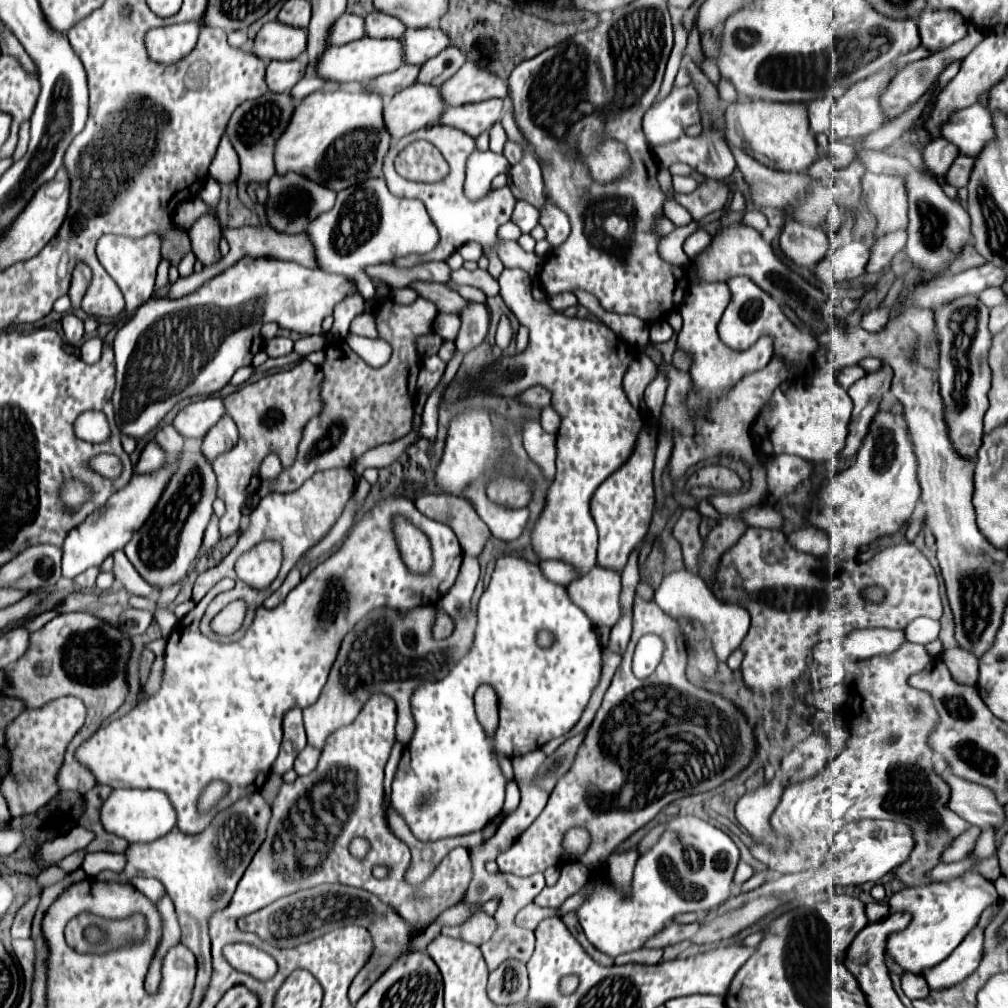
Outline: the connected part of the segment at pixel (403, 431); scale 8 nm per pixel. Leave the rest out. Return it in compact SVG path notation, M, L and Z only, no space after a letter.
M418 297L414 303L410 305L398 305L390 299L380 299L374 305L374 323L378 329L378 337L384 339L386 343L392 345L392 357L390 361L380 367L380 369L372 369L360 355L356 355L344 341L334 341L328 343L328 347L324 349L326 359L322 363L322 383L320 383L320 399L322 399L322 409L320 415L314 415L306 427L304 427L304 435L298 447L298 457L296 463L292 465L292 469L284 469L282 475L278 477L278 481L266 483L262 481L258 495L264 497L270 491L278 491L278 493L292 493L296 491L306 479L310 479L316 471L326 471L332 467L352 467L352 463L364 455L368 449L374 449L382 443L392 443L402 439L404 435L408 435L412 431L412 419L414 419L414 397L416 397L416 379L418 379L418 371L420 371L420 355L416 349L416 339L422 335L430 335L432 333L432 323L438 315L436 305L430 299Z

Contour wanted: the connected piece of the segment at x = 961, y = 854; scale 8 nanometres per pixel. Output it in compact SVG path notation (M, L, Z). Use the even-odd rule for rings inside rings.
M970 827L966 833L962 833L960 837L956 837L952 841L952 845L944 851L942 861L948 863L948 861L960 861L960 859L964 859L970 851L974 851L974 845L976 845L980 833L982 831L978 827Z

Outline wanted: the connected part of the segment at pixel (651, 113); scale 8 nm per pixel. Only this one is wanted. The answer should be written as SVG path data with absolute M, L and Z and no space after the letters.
M690 85L672 89L666 99L644 113L642 121L646 141L652 149L680 139L694 123L700 123L700 111L698 95Z

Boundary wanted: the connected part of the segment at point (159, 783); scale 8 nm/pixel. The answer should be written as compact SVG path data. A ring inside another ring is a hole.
M386 499L380 501L370 515L362 517L356 527L350 531L344 545L330 555L324 563L310 571L306 579L296 585L288 597L274 609L264 609L262 605L256 609L252 625L246 629L240 641L220 643L212 641L198 629L200 619L208 607L208 603L222 591L234 589L232 579L222 579L216 583L206 597L174 627L168 637L166 655L164 655L164 671L162 685L154 695L146 695L140 705L136 705L128 715L110 721L106 727L100 727L86 743L82 743L76 751L76 757L82 765L86 765L98 783L110 787L136 787L136 789L160 789L164 791L178 813L178 829L184 833L200 833L204 831L216 813L198 815L196 801L202 789L214 781L222 779L230 783L230 793L216 811L232 807L238 799L260 791L264 781L270 775L270 767L278 757L278 747L282 741L282 717L292 707L310 707L320 697L322 687L326 685L330 667L336 661L340 651L340 643L348 631L370 611L378 607L390 607L400 611L402 615L410 613L422 605L434 605L442 599L454 585L462 563L462 549L454 535L454 531L438 523L434 519L424 517L412 499ZM404 515L412 519L412 523L420 529L426 529L426 535L432 543L434 551L434 567L430 577L412 575L400 559L396 549L394 533L392 533L392 517Z

